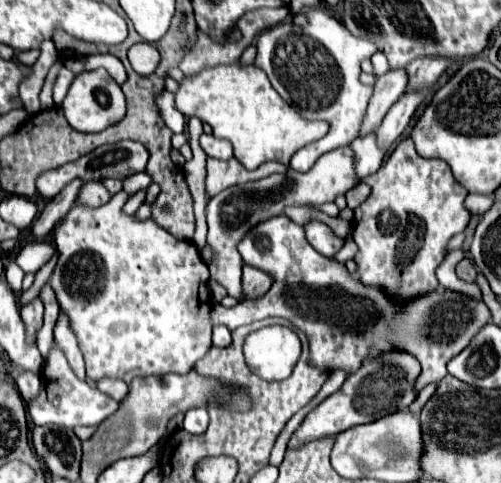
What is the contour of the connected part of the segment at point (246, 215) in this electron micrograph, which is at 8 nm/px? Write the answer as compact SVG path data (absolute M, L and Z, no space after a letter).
M339 147L333 149L317 159L313 169L307 173L299 173L289 169L289 173L283 175L271 175L261 181L251 181L245 185L235 185L225 191L221 191L217 197L209 199L207 203L207 225L209 235L207 243L215 251L215 259L209 265L211 277L217 279L231 297L243 299L243 285L241 285L241 267L243 259L237 253L237 241L255 227L257 223L281 215L285 207L289 205L321 205L333 201L337 195L347 193L357 185L357 173L353 167L353 149L351 147Z

